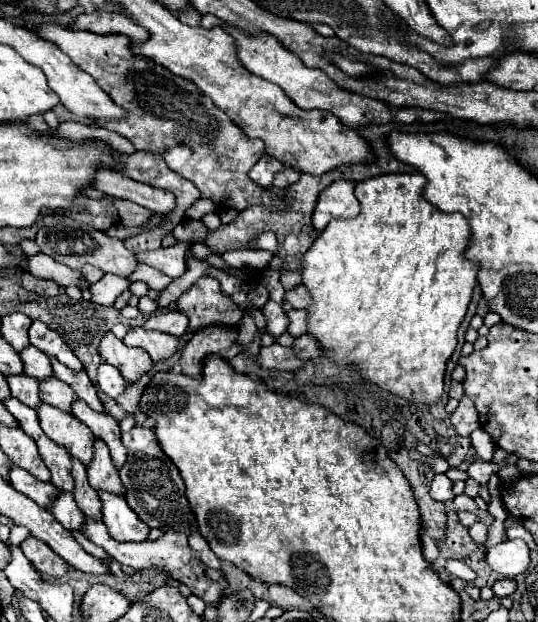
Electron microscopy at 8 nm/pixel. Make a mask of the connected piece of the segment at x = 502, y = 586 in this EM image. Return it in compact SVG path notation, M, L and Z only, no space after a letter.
M500 579L492 585L492 591L496 593L496 597L506 597L506 595L512 595L516 591L516 581L512 579Z

